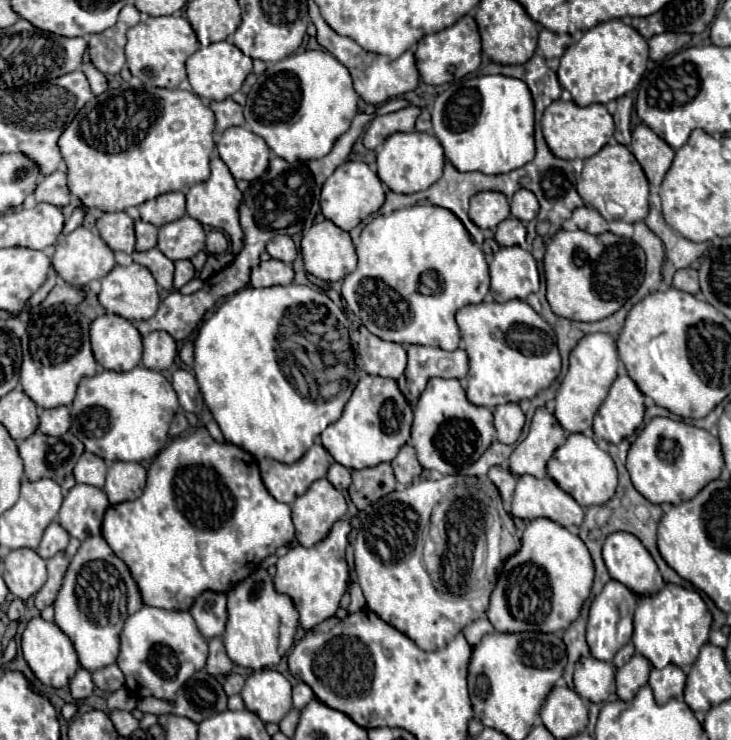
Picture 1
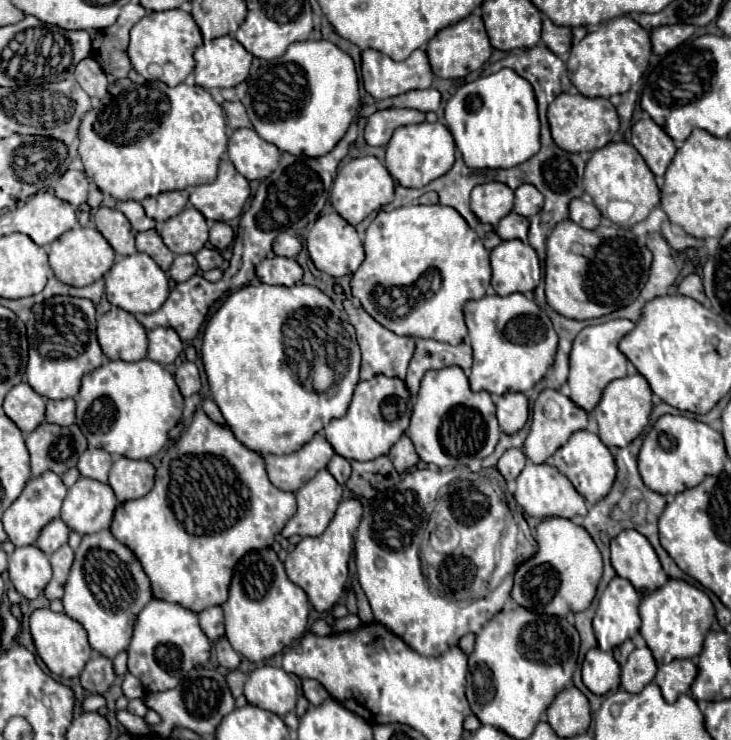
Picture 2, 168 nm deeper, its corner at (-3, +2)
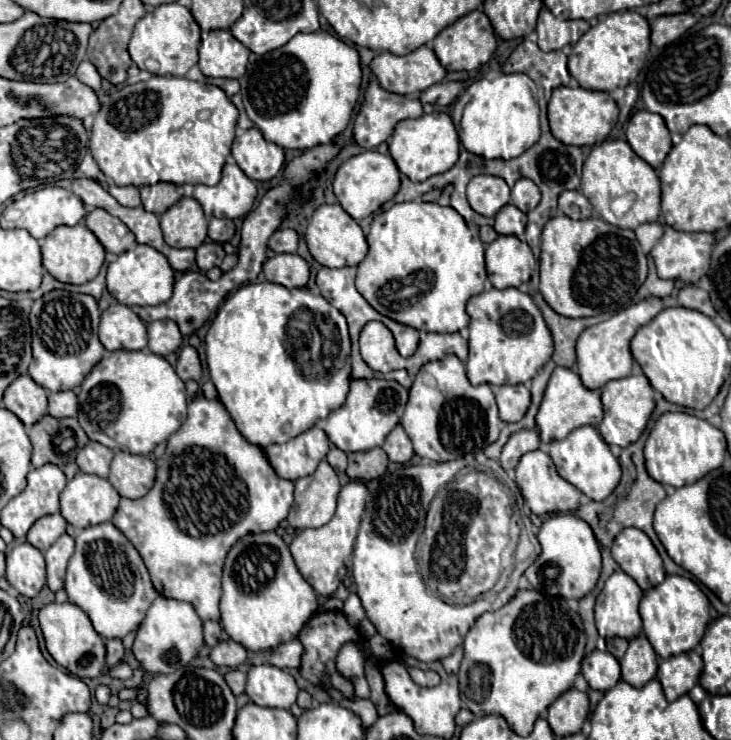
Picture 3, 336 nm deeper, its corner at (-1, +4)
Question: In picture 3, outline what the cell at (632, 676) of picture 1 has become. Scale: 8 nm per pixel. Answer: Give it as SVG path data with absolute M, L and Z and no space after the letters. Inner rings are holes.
M645 635L629 641L629 649L621 663L621 679L631 687L643 687L657 673L657 655Z

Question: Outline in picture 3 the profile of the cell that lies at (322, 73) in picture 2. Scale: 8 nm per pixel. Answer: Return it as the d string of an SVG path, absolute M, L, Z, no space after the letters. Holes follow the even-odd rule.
M297 33L287 45L257 57L247 73L239 79L241 97L249 119L259 127L263 137L271 143L277 143L283 149L313 149L317 145L329 143L337 137L351 121L353 109L359 99L361 87L361 63L357 51L343 43L341 39L325 33Z

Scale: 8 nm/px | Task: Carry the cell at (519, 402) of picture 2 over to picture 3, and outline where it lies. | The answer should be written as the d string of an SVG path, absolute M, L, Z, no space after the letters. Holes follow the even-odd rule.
M501 385L495 389L495 397L499 405L499 417L507 423L521 421L531 403L531 393L525 385Z

